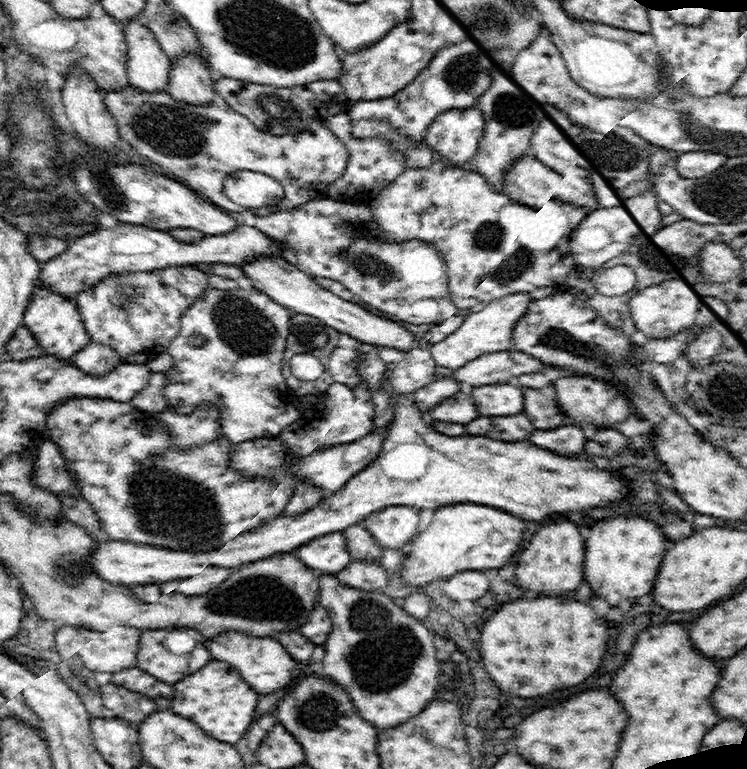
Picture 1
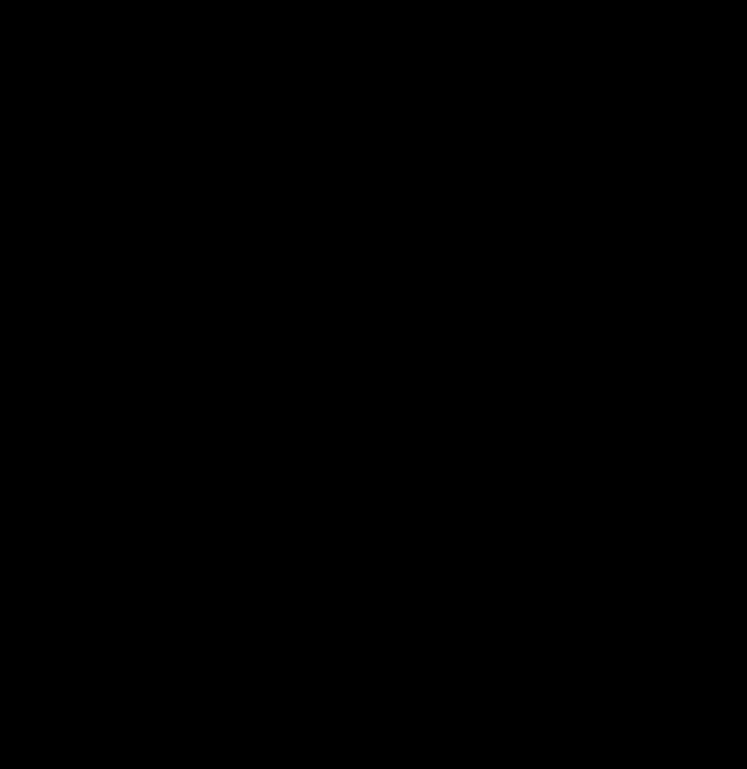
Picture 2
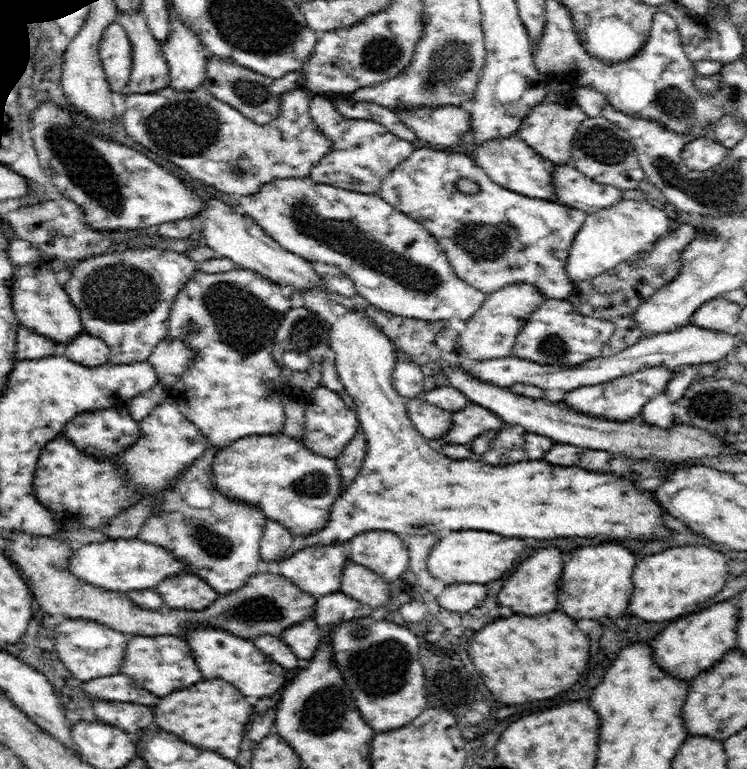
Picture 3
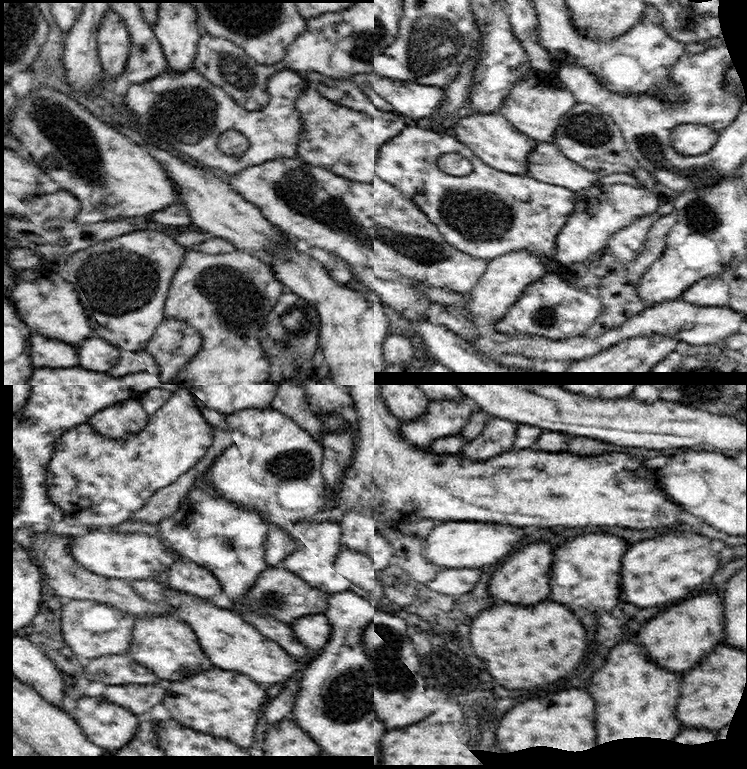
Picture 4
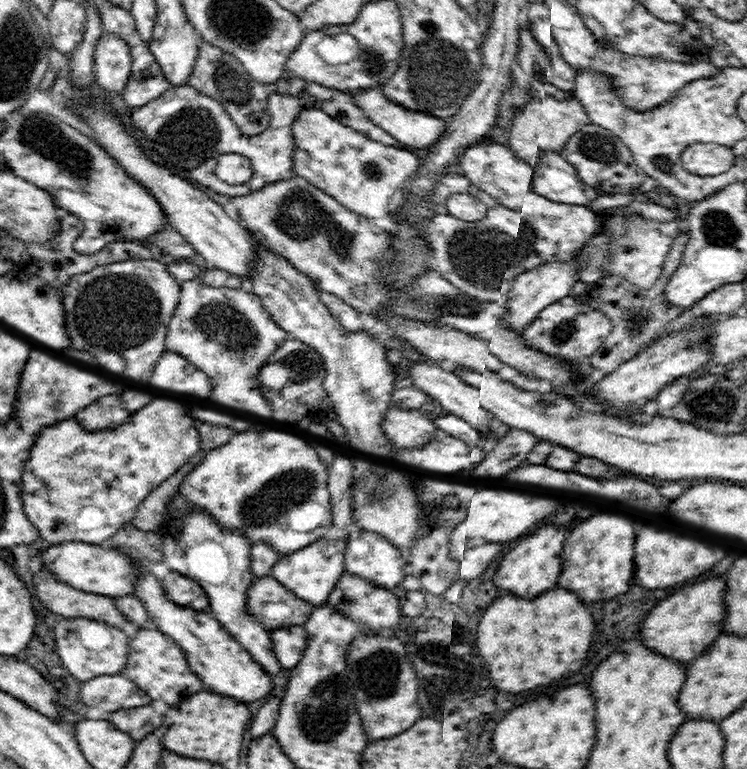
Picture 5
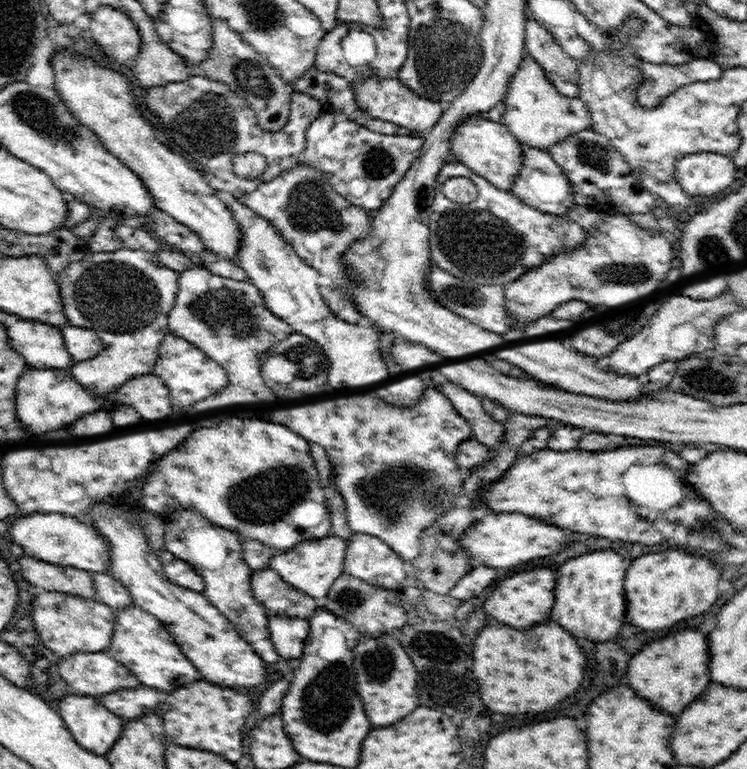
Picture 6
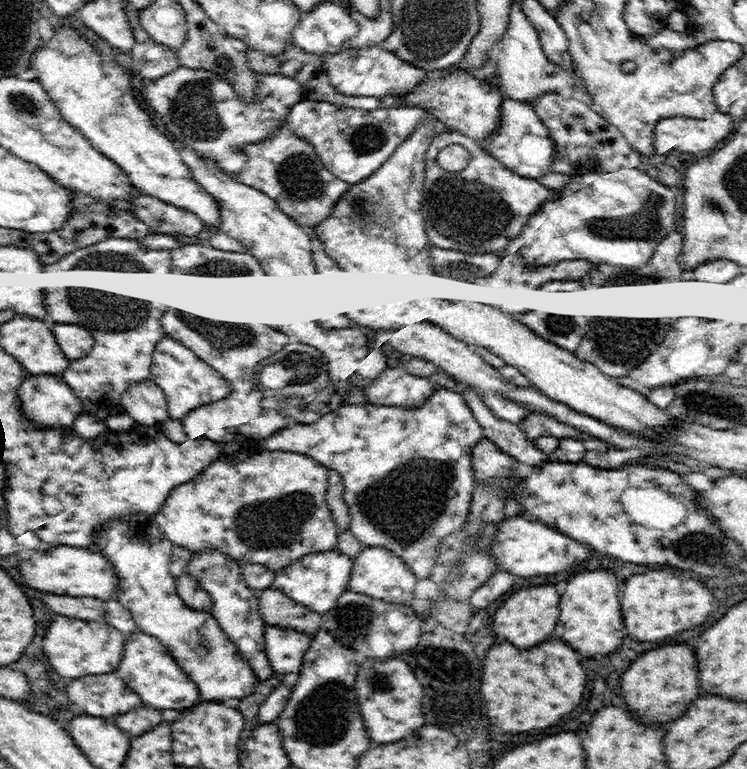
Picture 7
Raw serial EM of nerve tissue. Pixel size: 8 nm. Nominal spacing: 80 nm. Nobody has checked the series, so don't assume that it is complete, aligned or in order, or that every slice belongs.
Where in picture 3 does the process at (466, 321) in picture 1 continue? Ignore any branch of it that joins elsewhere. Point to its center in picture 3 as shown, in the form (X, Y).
(492, 333)

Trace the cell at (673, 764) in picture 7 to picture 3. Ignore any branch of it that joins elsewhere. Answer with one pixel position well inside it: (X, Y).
(721, 709)

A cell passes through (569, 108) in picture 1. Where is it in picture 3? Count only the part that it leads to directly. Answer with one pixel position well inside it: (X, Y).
(659, 85)

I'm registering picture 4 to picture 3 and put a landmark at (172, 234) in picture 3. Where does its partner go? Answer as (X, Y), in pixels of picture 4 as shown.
(169, 221)

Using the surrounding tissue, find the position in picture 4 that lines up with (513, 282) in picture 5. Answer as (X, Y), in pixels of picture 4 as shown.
(496, 256)

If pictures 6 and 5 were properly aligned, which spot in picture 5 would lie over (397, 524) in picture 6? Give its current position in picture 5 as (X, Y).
(400, 518)

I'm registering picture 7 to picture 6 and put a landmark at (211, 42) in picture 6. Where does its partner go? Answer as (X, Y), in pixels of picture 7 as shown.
(192, 36)

